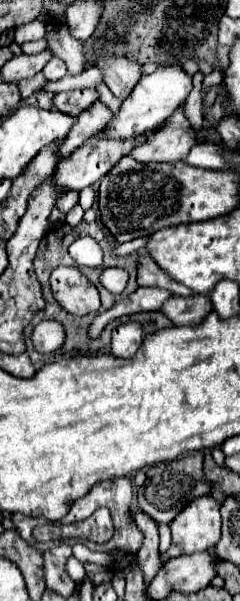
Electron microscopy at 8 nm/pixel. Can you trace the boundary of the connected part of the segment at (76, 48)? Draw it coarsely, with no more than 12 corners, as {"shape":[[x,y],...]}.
{"shape":[[44,17],[45,38],[70,74],[86,68],[82,42]]}

